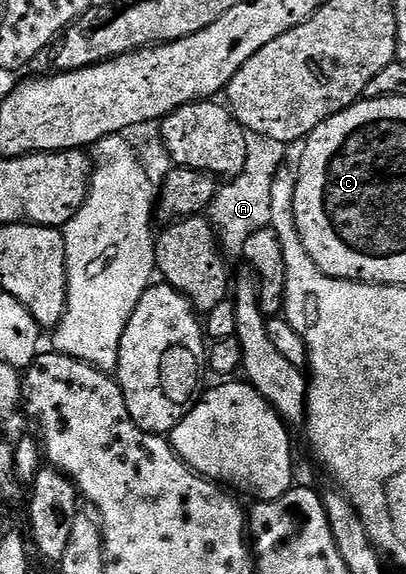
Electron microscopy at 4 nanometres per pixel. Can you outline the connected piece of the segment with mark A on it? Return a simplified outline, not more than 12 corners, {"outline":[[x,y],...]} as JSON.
{"outline":[[249,160],[207,217],[228,255],[270,227],[278,161]]}

